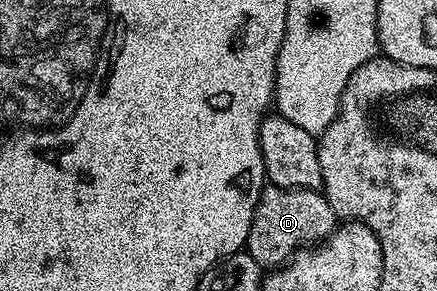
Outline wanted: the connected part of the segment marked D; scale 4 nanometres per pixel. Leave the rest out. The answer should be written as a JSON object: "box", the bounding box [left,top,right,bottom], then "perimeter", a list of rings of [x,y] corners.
{"box":[244,184,340,267],"perimeter":[[[267,184],[256,203],[244,249],[263,267],[281,267],[298,252],[326,240],[340,224],[326,194],[316,189],[281,189]]]}

